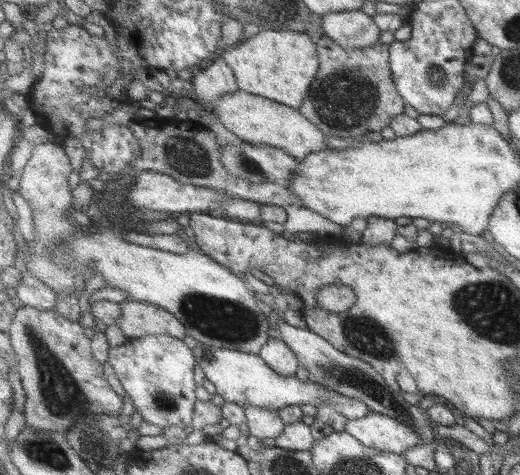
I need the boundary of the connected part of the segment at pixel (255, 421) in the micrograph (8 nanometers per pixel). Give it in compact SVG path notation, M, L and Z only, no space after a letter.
M248 405L245 408L249 435L259 440L275 440L285 430L286 423L278 411Z

